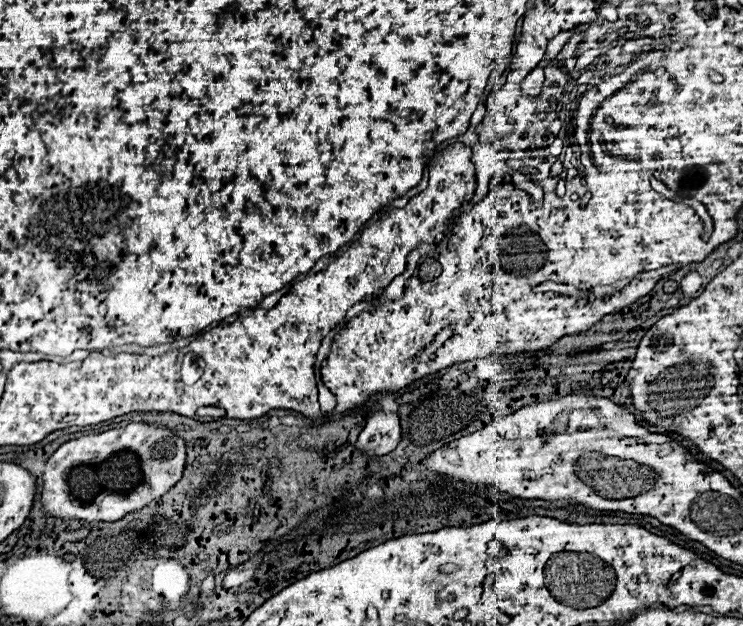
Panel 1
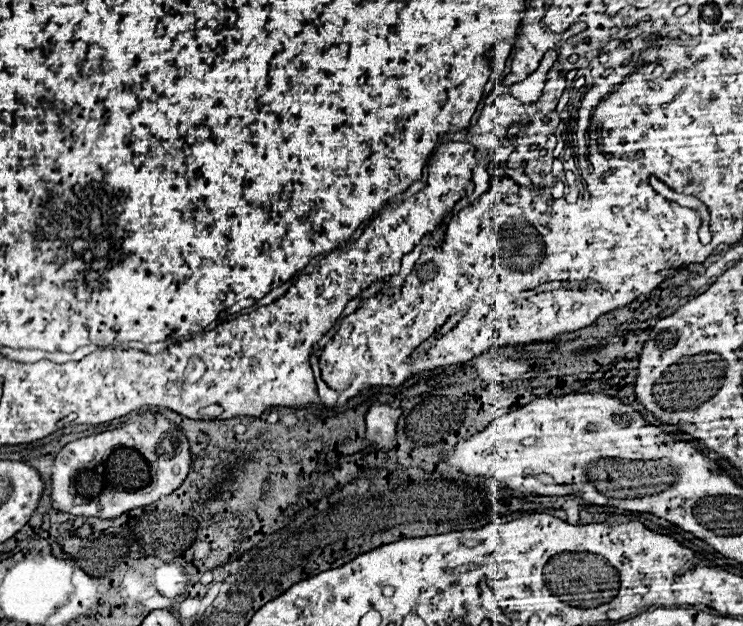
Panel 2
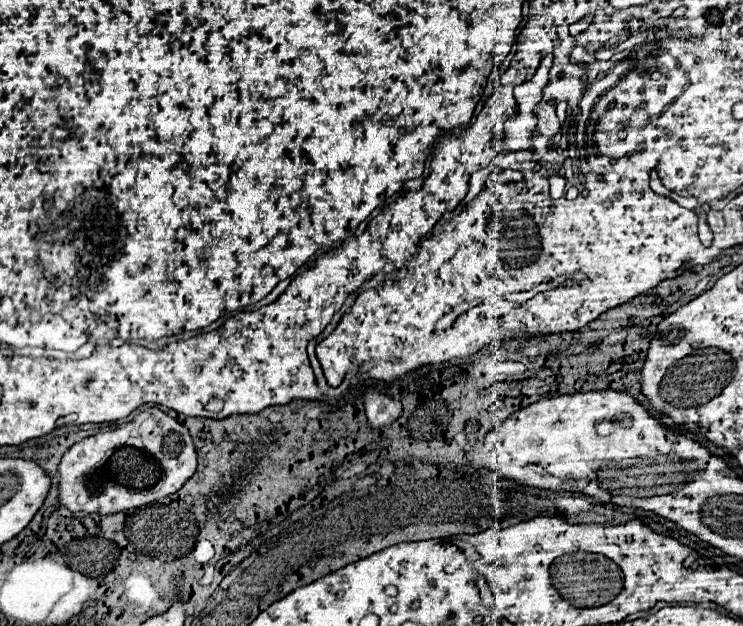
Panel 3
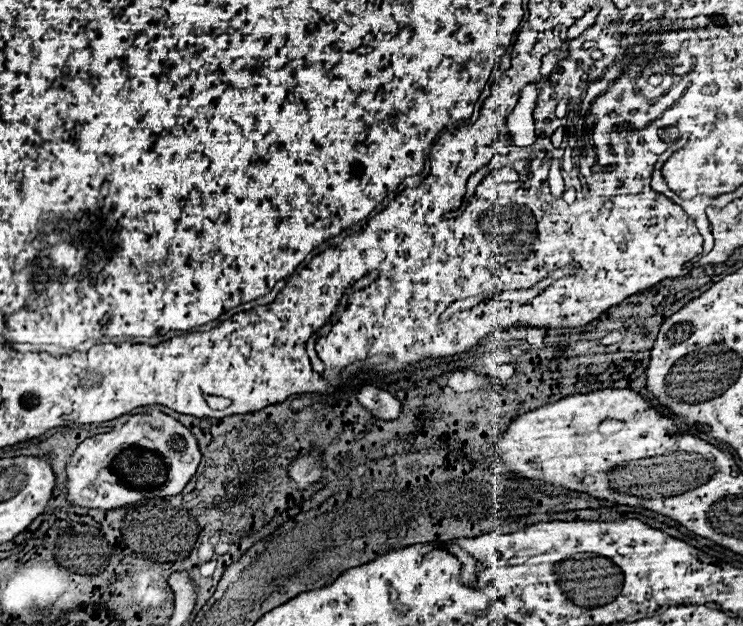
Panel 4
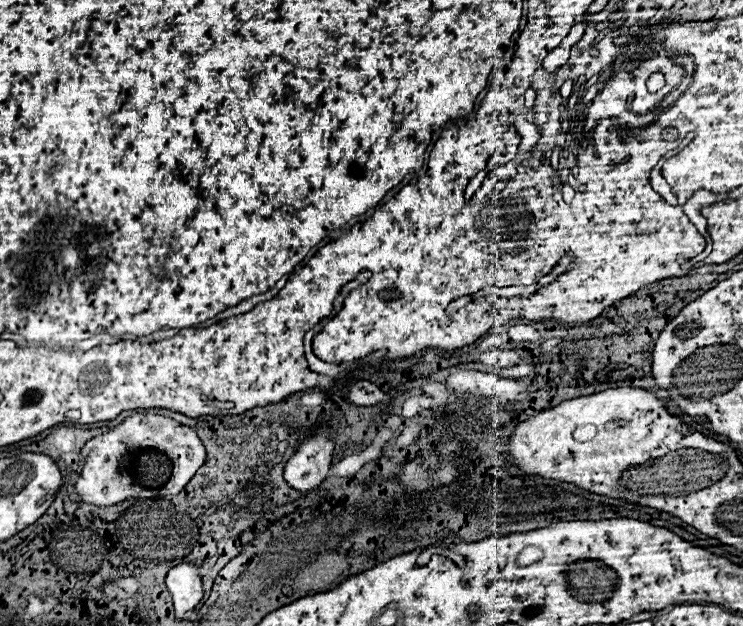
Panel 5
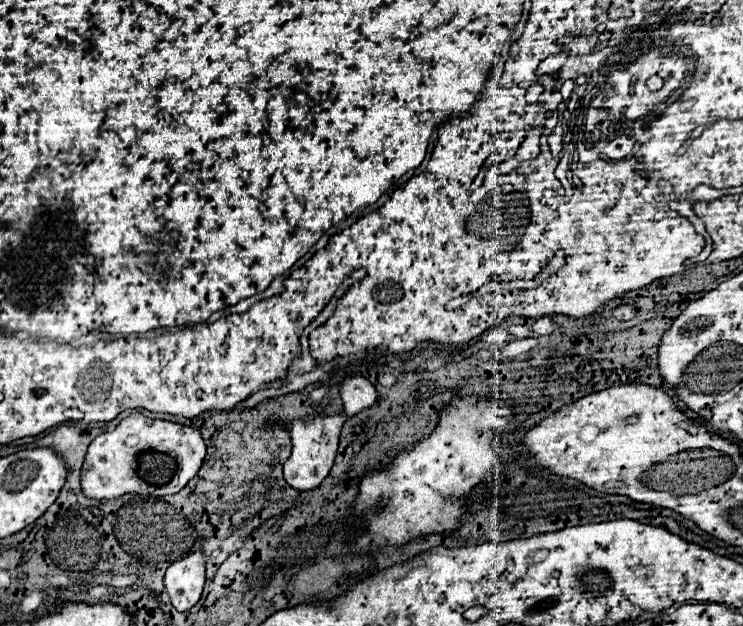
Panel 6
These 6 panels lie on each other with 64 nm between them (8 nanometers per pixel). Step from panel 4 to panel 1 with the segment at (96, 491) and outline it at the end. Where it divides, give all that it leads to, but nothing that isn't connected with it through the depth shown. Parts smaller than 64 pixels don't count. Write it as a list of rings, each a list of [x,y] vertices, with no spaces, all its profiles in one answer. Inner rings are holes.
[[[132,422],[126,428],[114,428],[102,434],[68,440],[46,460],[42,478],[38,480],[38,486],[42,490],[42,512],[50,518],[84,520],[86,524],[116,522],[130,512],[142,510],[146,504],[166,494],[182,478],[184,462],[186,446],[182,438],[166,428],[148,426],[142,422]]]

